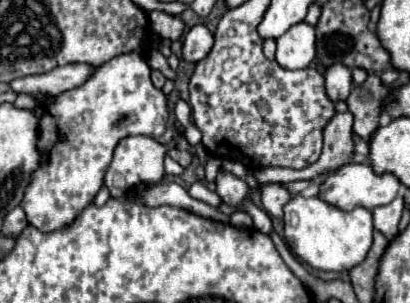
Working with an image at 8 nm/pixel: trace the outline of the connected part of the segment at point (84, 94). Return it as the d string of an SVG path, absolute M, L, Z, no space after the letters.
M119 55L95 67L83 85L39 101L33 107L39 129L37 151L41 163L31 173L31 181L19 203L29 225L43 233L69 227L103 187L105 171L121 139L131 135L163 135L169 117L167 97L153 87L149 73L151 69L143 55Z

